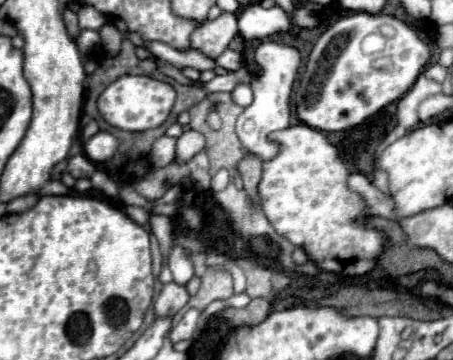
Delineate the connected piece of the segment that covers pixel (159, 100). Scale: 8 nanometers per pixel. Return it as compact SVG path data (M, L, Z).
M122 76L112 82L98 98L98 110L110 126L130 132L142 132L162 126L174 106L176 90L168 82L158 82L150 76Z

